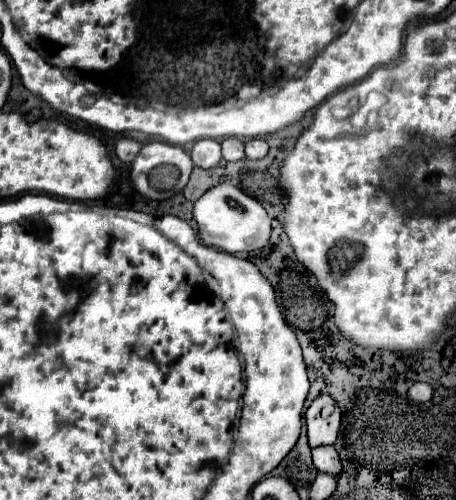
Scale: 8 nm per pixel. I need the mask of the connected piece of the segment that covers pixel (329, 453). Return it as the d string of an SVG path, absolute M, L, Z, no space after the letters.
M334 446L314 448L312 450L312 458L314 458L314 466L318 468L318 472L340 476L342 464L340 464L340 458L338 458L338 452L334 450Z

